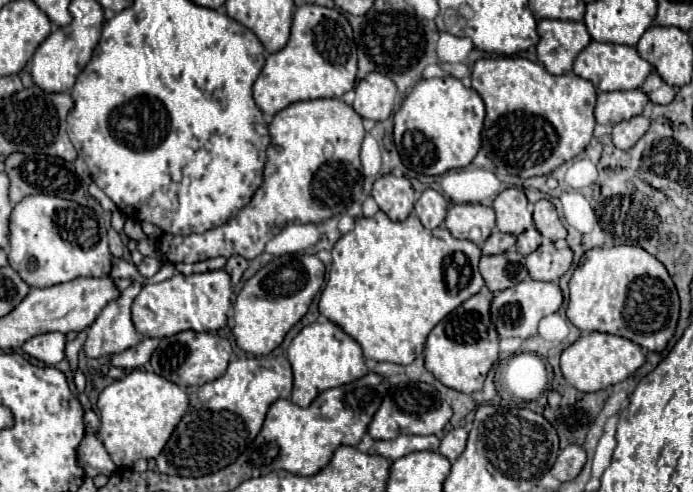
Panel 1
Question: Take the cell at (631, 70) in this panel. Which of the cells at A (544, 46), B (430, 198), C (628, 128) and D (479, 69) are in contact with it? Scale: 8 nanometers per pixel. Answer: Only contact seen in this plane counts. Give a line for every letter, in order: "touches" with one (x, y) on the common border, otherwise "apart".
A: touches (578, 53)
B: apart
C: apart
D: touches (585, 79)

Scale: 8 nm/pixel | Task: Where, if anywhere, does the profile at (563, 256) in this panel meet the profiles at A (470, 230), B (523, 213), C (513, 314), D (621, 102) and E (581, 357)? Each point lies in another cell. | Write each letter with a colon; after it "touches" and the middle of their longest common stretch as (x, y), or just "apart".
A: apart
B: apart
C: touches (541, 280)
D: apart
E: apart

